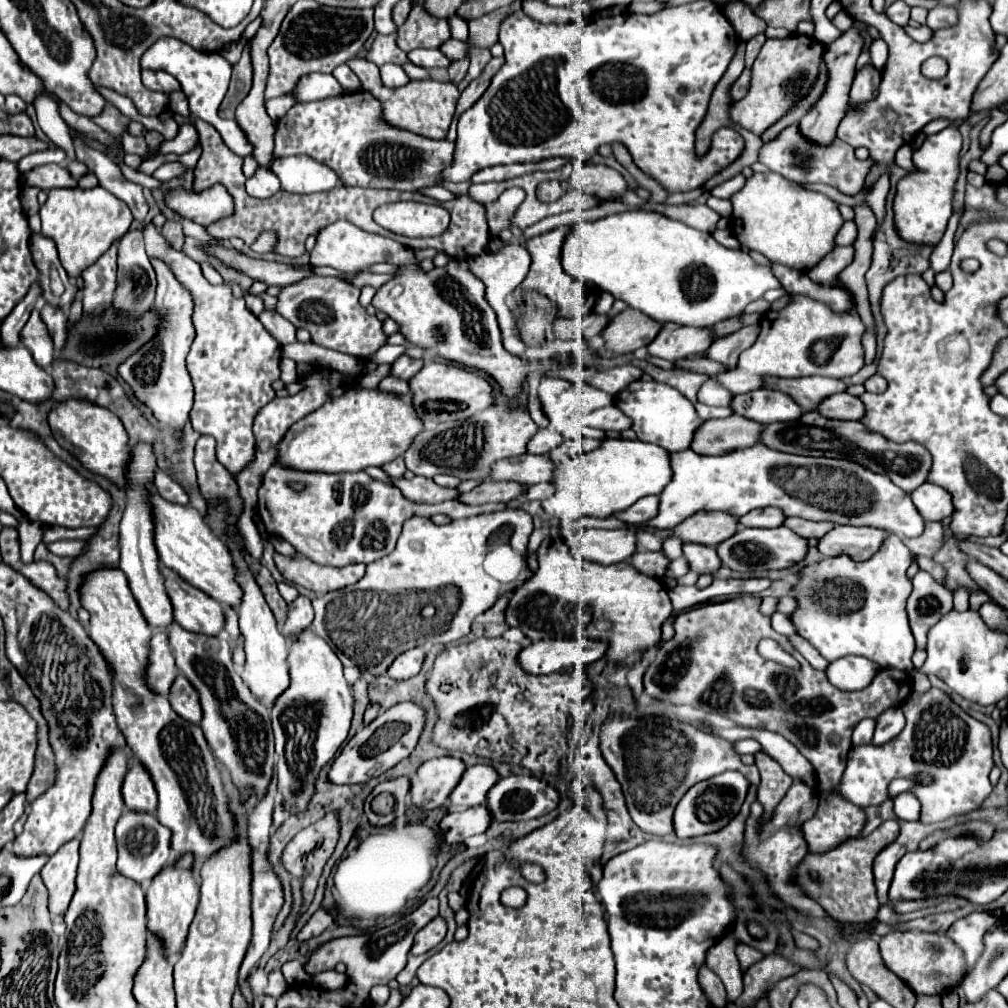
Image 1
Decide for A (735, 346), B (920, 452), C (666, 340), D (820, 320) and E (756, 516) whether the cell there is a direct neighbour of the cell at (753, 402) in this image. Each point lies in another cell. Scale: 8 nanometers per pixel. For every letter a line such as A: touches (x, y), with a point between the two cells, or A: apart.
A: apart
B: touches (783, 421)
C: apart
D: touches (748, 392)
E: apart

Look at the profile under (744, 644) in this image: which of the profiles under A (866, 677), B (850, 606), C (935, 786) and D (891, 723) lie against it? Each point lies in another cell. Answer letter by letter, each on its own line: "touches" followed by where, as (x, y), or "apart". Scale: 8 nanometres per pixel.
A: touches (849, 690)
B: touches (894, 669)
C: touches (844, 768)
D: touches (886, 710)

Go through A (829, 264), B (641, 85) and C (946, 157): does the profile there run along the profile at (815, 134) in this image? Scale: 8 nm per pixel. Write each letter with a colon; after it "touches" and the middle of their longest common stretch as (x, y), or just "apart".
A: apart
B: apart
C: apart

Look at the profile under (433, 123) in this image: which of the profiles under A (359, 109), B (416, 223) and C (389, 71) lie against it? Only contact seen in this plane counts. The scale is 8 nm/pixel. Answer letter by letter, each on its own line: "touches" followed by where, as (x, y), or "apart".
A: touches (395, 126)
B: apart
C: touches (389, 86)

